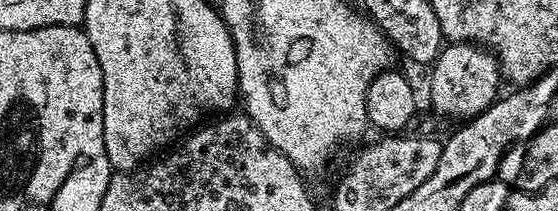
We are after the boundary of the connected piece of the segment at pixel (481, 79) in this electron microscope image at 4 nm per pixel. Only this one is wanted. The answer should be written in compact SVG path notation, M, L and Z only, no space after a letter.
M447 43L430 66L431 105L443 117L470 119L485 111L500 96L501 70L494 53L470 43Z

